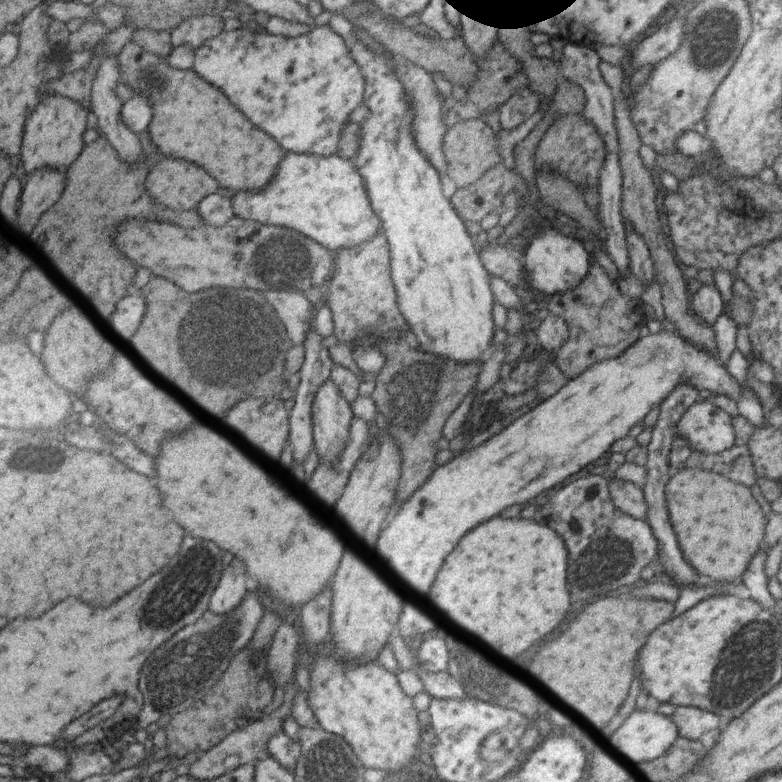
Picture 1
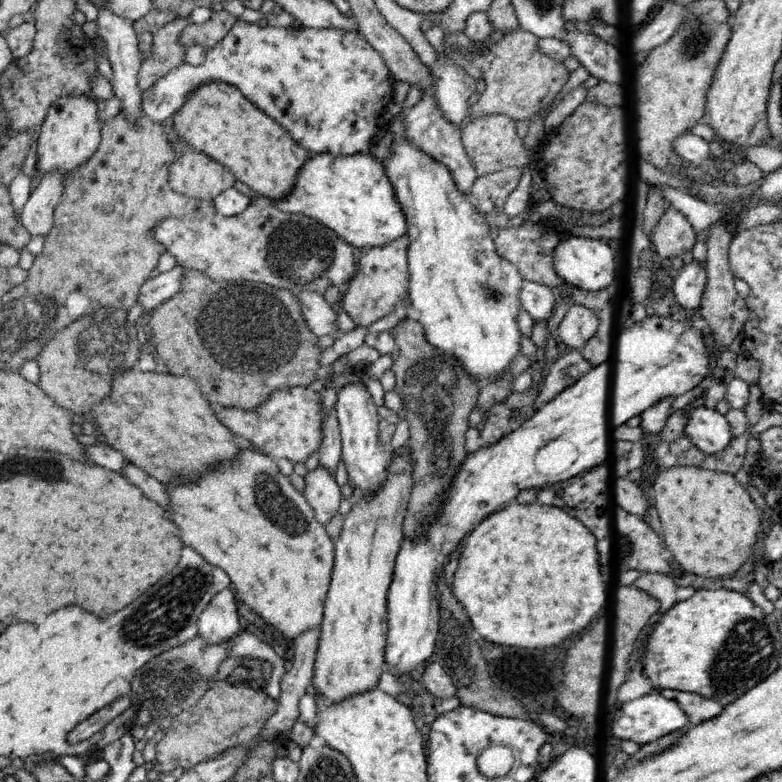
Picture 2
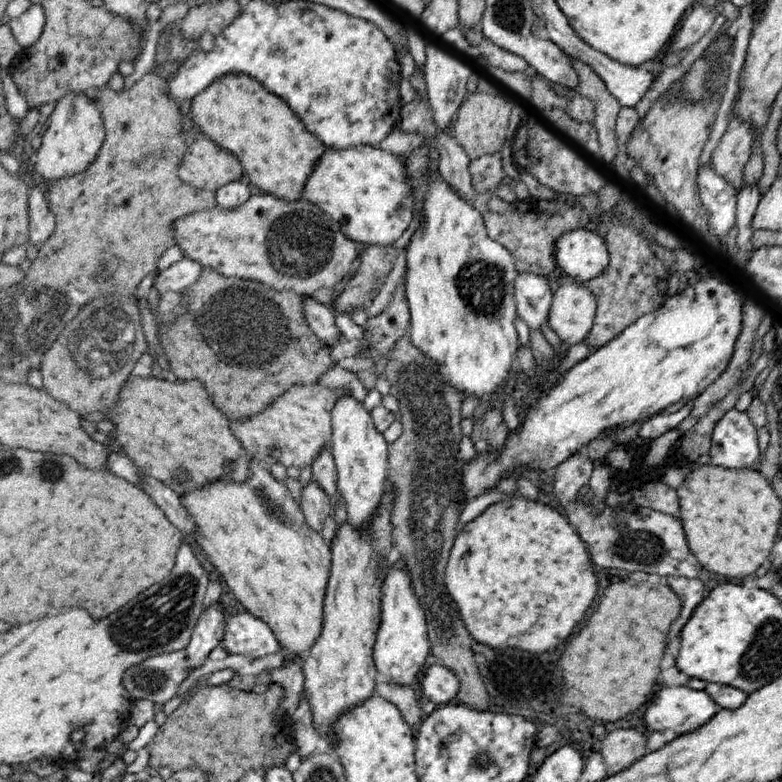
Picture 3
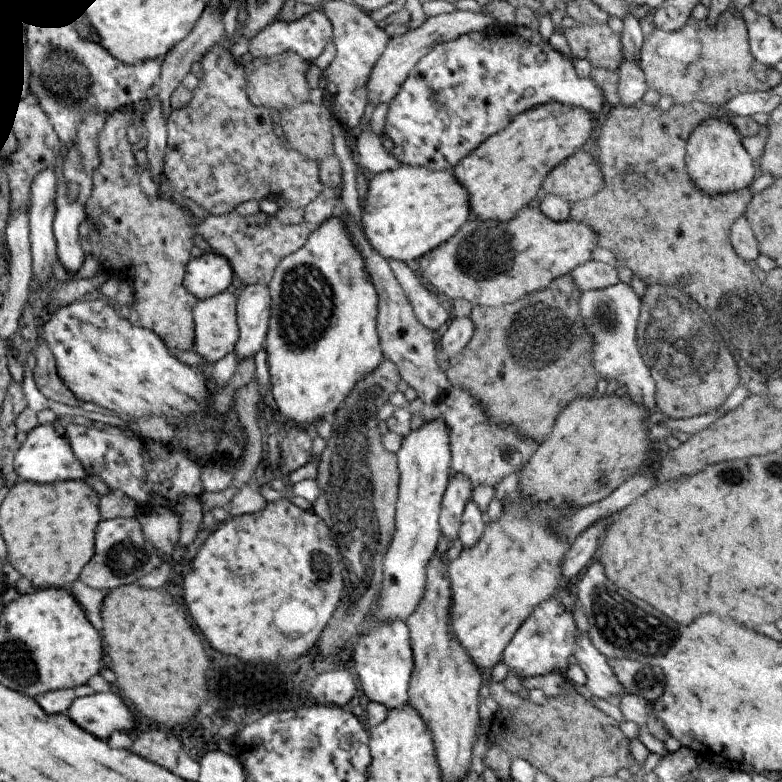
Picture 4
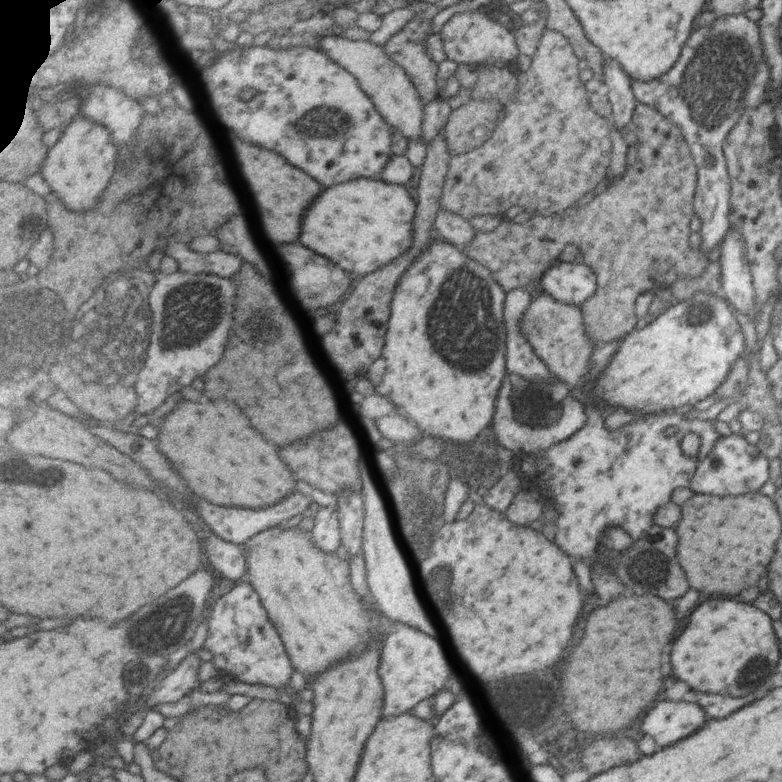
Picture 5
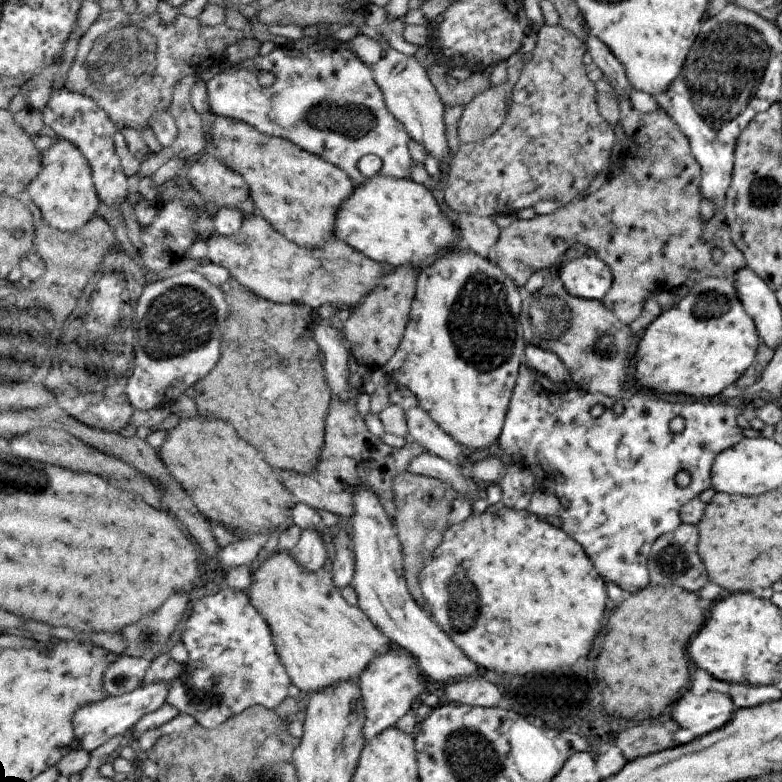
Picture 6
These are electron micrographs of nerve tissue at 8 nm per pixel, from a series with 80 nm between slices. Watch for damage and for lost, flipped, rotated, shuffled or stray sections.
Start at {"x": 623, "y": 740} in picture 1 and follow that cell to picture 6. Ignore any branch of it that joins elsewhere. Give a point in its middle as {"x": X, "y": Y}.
{"x": 700, "y": 714}

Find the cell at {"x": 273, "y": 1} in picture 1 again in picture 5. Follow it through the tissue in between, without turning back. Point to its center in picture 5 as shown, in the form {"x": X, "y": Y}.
{"x": 397, "y": 102}

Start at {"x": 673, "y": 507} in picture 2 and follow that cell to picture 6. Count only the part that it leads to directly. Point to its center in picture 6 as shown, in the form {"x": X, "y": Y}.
{"x": 747, "y": 542}

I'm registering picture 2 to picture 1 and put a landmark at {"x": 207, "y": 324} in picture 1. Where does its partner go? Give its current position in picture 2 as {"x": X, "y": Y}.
{"x": 226, "y": 311}

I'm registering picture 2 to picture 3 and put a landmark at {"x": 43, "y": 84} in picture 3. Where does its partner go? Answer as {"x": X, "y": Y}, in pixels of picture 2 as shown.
{"x": 38, "y": 96}

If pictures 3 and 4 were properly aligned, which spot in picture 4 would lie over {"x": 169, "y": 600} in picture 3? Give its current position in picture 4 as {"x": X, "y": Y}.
{"x": 614, "y": 602}

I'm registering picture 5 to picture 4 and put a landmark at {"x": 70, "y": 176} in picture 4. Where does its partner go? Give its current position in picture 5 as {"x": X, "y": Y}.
{"x": 706, "y": 178}

